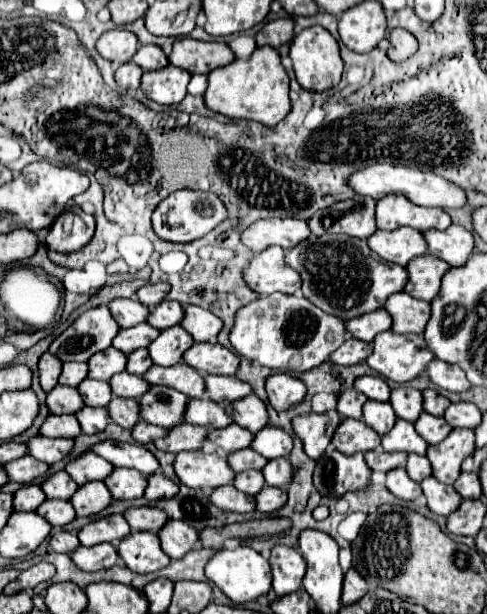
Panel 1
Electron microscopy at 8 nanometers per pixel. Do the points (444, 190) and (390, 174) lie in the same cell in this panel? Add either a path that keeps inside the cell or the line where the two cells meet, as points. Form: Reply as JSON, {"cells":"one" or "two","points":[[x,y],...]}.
{"cells":"one","points":[[417,188]]}

